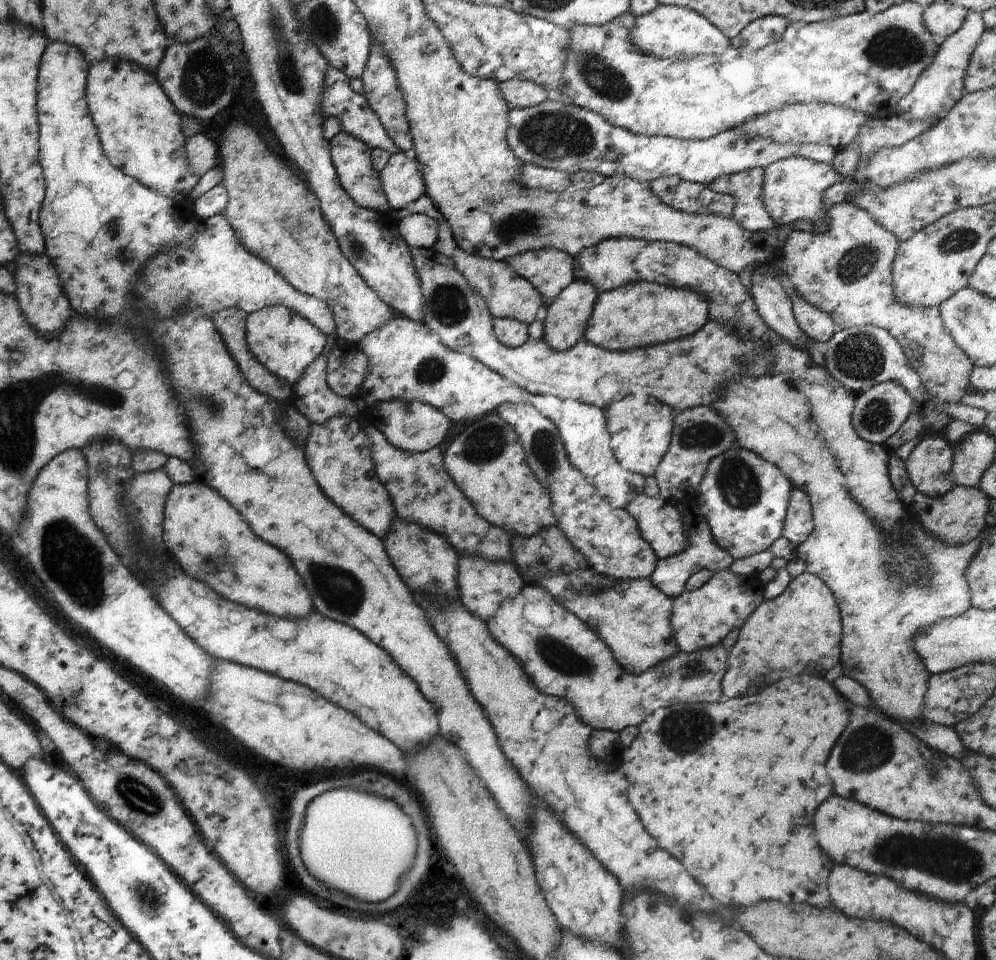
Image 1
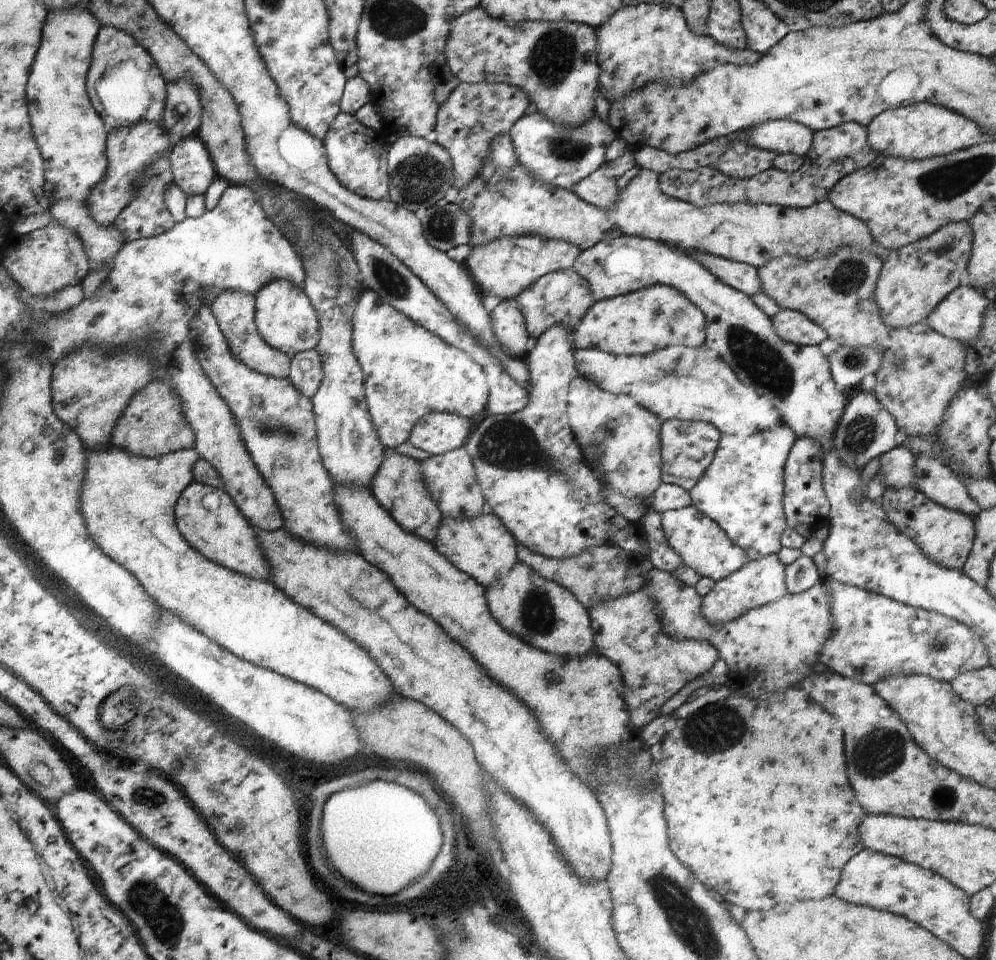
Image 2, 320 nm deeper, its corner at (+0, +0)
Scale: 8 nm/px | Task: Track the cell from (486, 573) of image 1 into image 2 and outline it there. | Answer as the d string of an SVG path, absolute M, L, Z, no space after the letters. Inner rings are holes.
M492 512L471 519L442 518L432 545L456 569L470 576L485 590L499 584L517 561L516 540Z

